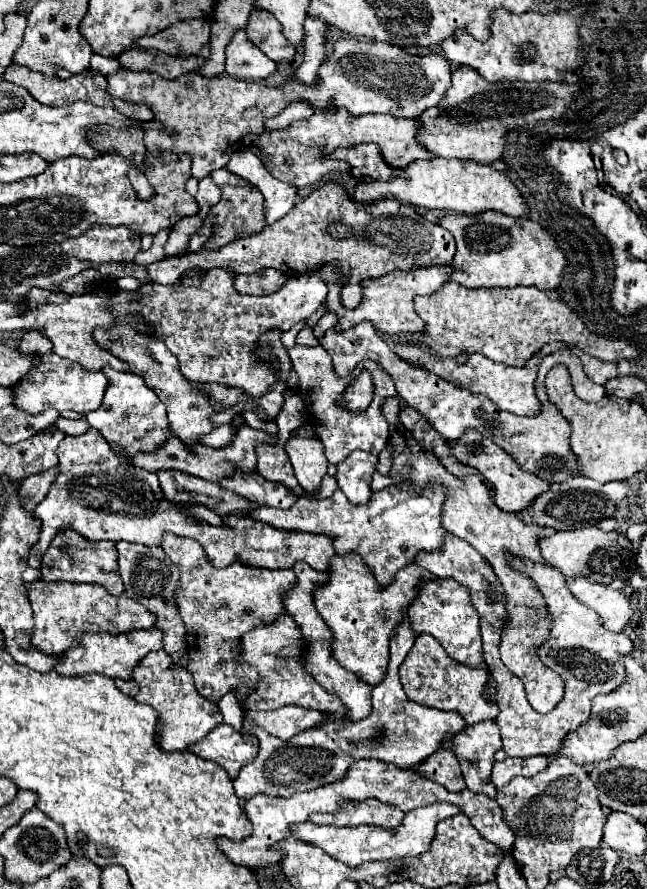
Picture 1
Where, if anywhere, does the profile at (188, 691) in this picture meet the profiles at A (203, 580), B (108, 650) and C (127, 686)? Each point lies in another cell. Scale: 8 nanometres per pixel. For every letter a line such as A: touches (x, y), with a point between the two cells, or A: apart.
A: touches (196, 687)
B: touches (141, 659)
C: touches (137, 685)

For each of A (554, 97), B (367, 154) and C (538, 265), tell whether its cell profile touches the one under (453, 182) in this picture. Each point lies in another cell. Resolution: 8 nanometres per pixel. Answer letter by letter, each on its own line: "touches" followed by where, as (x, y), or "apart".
A: touches (463, 159)
B: touches (391, 179)
C: touches (486, 211)

